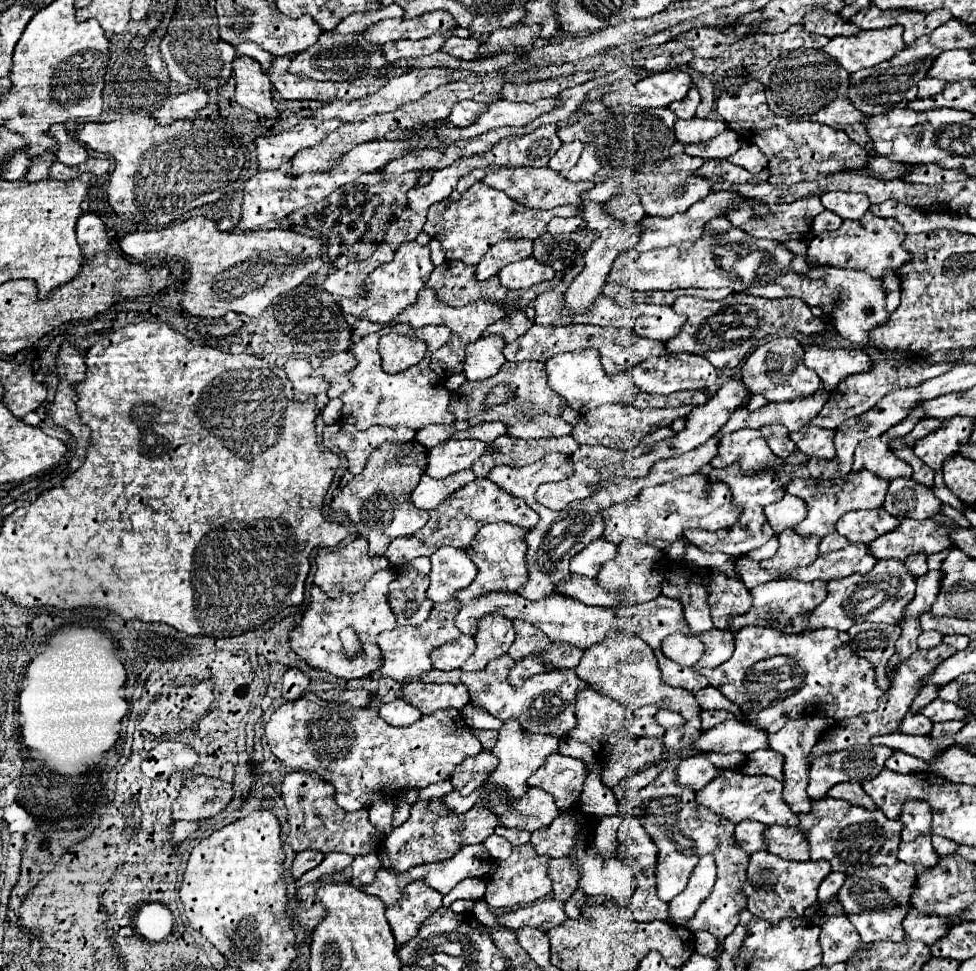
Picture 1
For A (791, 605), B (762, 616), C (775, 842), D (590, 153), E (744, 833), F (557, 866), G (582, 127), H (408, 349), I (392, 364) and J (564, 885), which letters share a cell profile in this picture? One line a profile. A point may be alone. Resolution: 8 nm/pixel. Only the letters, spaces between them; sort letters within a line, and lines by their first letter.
A B
C
D G
E
F J
H I

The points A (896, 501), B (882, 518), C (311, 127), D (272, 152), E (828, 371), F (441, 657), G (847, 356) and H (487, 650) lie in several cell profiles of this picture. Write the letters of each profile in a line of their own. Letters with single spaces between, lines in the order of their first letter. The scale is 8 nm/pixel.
A
B
C D
E G
F
H

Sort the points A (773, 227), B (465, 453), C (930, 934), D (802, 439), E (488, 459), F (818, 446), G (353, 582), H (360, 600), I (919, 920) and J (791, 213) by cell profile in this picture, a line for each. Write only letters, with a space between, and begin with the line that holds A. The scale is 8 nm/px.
A J
B
C I
D F
E
G
H

